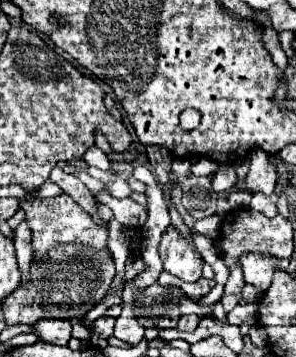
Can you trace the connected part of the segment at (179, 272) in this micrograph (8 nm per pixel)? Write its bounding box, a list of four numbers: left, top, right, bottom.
[159,227,201,281]

